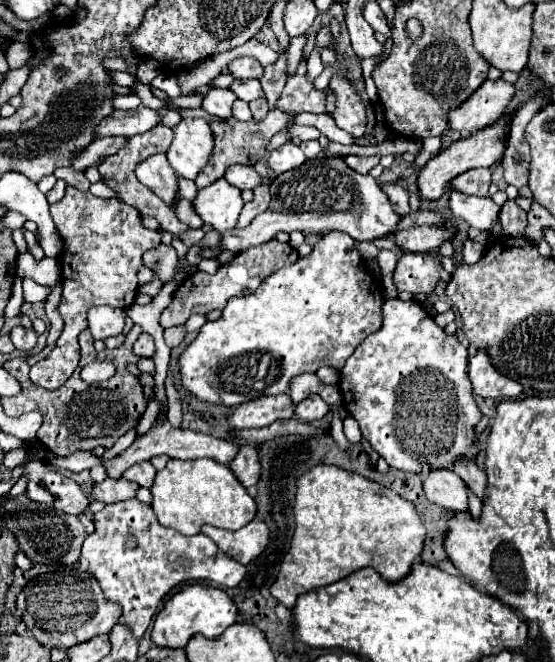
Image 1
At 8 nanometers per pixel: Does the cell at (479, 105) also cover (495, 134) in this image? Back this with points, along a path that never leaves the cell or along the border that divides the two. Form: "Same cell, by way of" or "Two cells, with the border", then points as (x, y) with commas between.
Two cells, with the border (462, 138), (475, 135), (484, 127), (493, 125), (498, 119), (506, 116)

